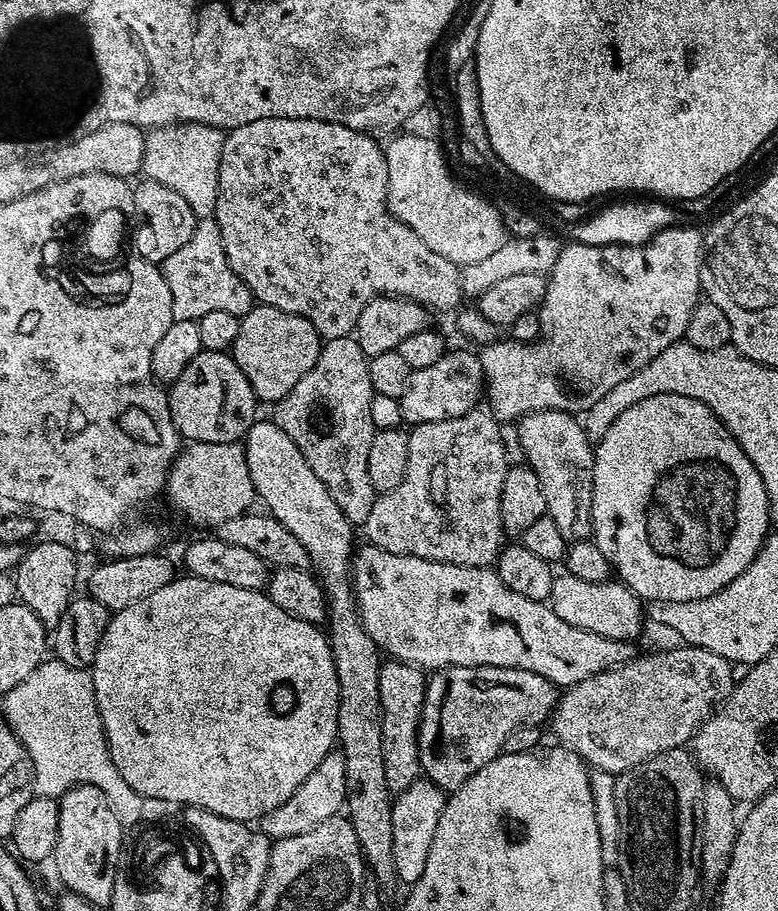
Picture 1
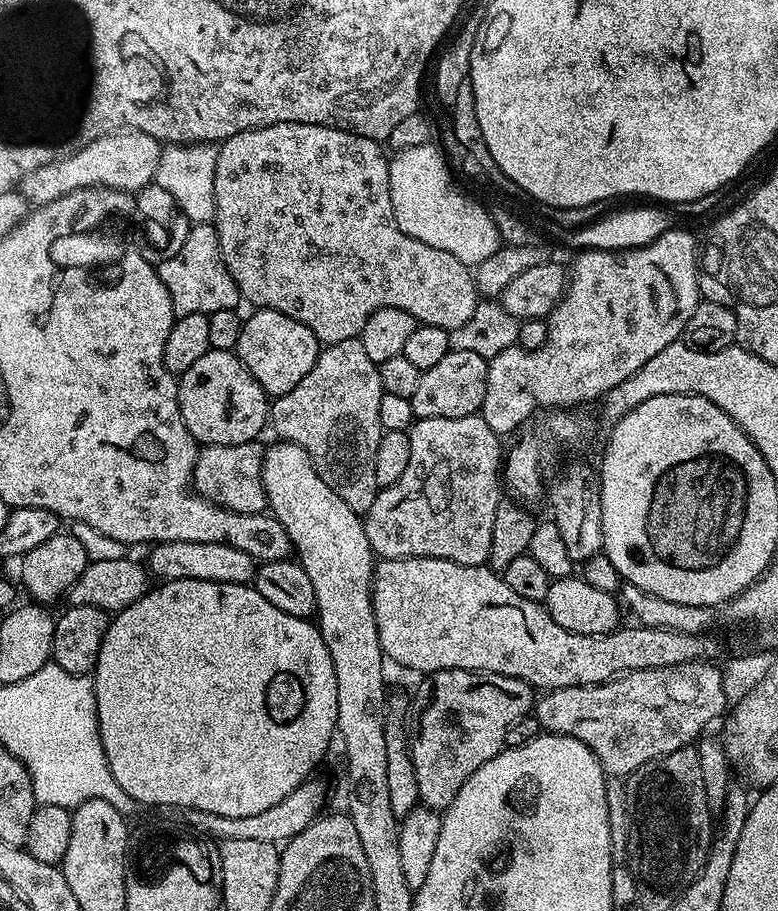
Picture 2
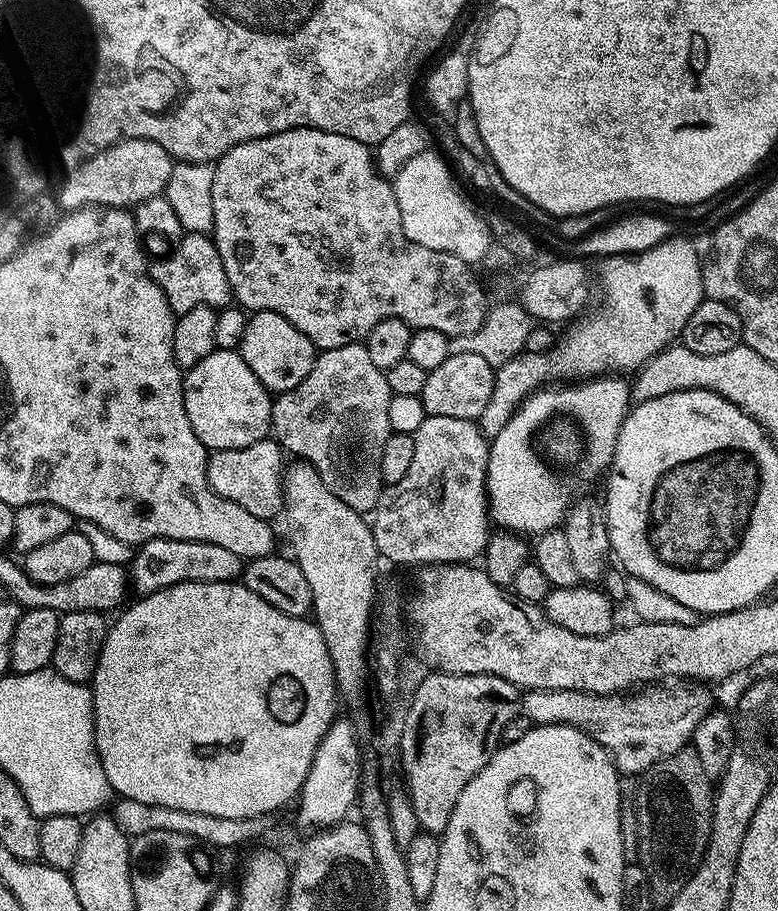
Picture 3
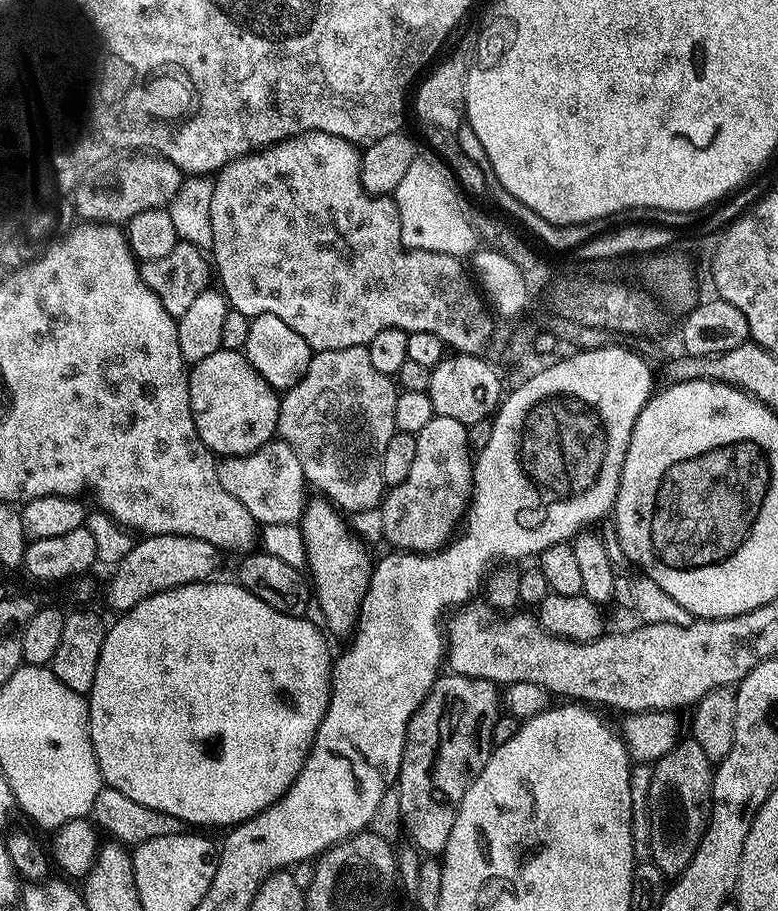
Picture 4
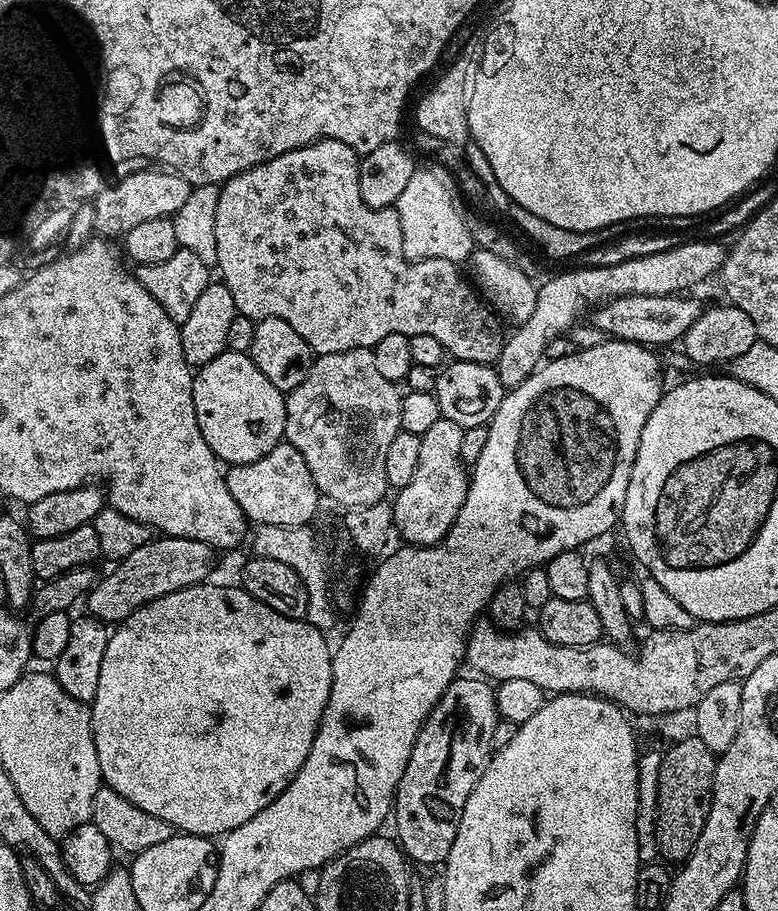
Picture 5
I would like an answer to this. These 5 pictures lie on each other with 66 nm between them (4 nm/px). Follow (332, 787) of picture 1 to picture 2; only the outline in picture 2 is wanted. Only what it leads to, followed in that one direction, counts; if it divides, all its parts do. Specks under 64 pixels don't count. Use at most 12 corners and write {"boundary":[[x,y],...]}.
{"boundary":[[305,780],[278,806],[246,818],[190,808],[205,837],[280,846],[321,815],[324,784]]}

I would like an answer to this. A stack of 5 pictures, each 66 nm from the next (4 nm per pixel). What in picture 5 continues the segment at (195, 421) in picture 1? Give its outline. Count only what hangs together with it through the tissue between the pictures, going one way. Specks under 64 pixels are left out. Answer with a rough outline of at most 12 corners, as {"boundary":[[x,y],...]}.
{"boundary":[[249,353],[199,365],[198,430],[225,465],[284,440],[285,393]]}

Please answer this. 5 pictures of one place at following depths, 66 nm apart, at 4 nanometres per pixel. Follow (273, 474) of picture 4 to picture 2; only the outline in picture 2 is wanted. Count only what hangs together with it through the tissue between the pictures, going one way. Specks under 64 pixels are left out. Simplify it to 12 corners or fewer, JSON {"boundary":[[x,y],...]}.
{"boundary":[[265,445],[197,451],[192,487],[219,508],[261,515]]}

